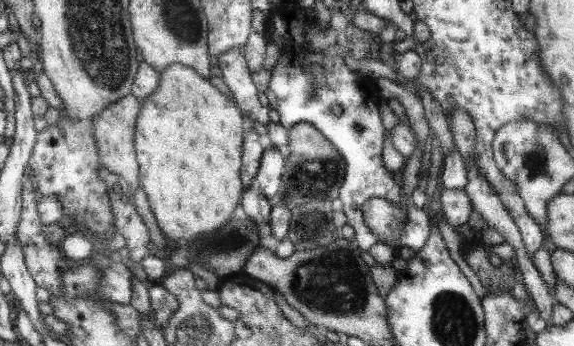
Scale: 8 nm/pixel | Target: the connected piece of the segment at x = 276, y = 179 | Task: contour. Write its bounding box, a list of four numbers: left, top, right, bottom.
[256,148,285,201]

